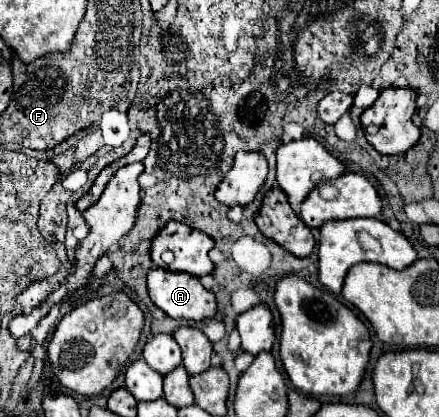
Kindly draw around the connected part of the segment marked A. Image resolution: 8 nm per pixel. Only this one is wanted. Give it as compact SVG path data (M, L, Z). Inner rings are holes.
M154 268L148 272L148 292L152 302L164 310L170 318L186 318L186 320L206 320L214 318L218 312L216 296L200 284L198 276L190 276L188 272L170 272L162 268Z

